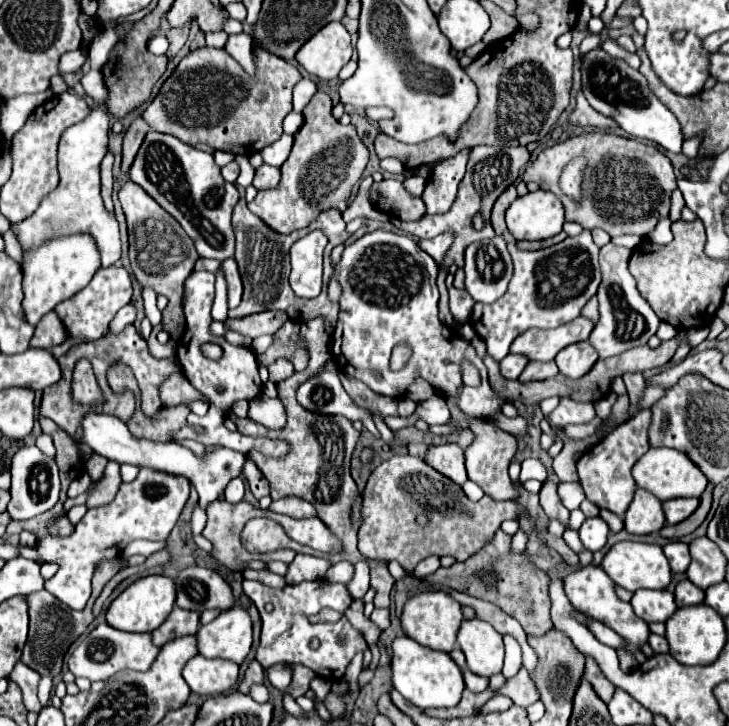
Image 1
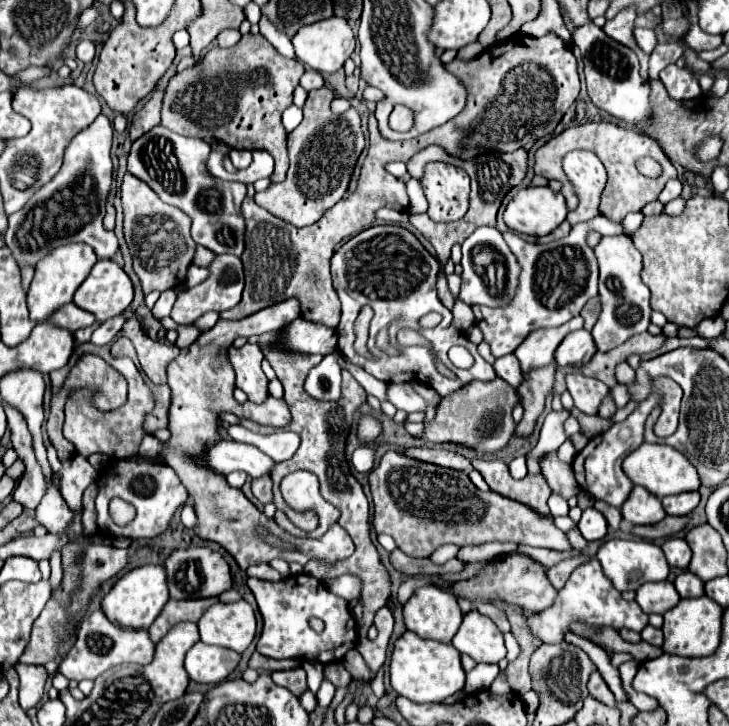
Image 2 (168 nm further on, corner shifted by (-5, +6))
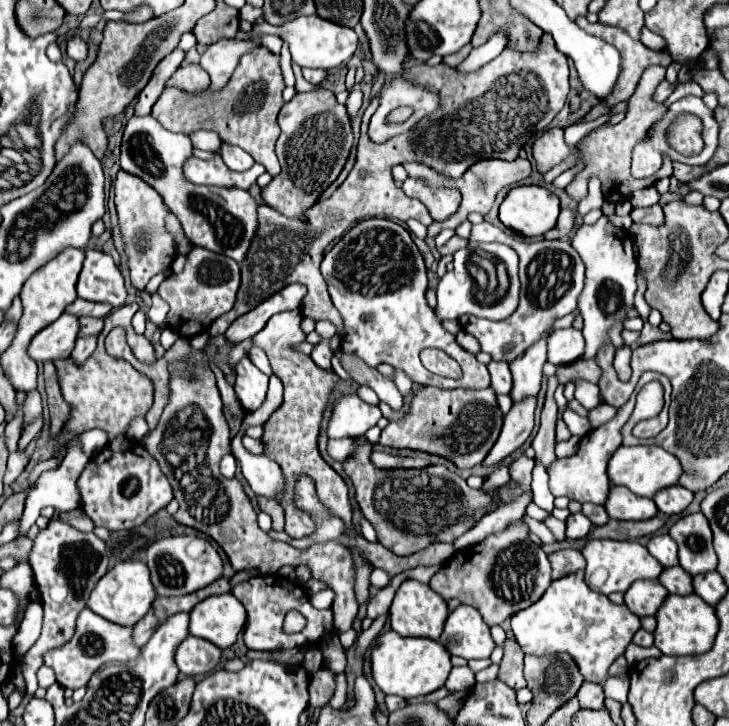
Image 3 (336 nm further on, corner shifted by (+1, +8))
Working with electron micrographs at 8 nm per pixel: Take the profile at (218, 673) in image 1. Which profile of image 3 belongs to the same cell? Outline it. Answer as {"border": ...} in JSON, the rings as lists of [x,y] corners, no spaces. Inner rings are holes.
{"border":[[[187,636],[175,650],[175,662],[185,676],[209,674],[221,660],[221,650],[203,638]]]}

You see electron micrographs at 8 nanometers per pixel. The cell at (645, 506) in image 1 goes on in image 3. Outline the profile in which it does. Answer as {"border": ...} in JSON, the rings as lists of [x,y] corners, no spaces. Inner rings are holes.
{"border":[[[611,486],[605,510],[613,520],[649,520],[657,514],[651,498],[641,498],[625,486]]]}

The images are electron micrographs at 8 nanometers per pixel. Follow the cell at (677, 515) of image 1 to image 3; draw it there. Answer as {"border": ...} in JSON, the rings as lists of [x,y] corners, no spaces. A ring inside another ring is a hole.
{"border":[[[675,484],[675,486],[669,486],[669,488],[661,490],[661,492],[657,492],[653,500],[655,500],[659,512],[671,516],[671,514],[681,514],[691,504],[693,492],[679,486],[679,484]]]}

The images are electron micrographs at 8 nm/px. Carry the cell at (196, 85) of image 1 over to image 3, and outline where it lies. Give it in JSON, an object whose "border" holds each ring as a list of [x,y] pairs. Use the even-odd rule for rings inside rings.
{"border":[[[261,46],[241,58],[241,64],[221,92],[213,94],[209,90],[203,90],[199,94],[187,94],[177,88],[165,88],[155,102],[155,118],[163,128],[181,134],[191,134],[201,128],[213,132],[217,130],[223,142],[241,146],[255,158],[255,162],[263,164],[271,176],[277,176],[281,172],[281,166],[275,156],[275,142],[279,136],[277,114],[283,106],[283,90],[285,82],[279,66],[279,56]]]}

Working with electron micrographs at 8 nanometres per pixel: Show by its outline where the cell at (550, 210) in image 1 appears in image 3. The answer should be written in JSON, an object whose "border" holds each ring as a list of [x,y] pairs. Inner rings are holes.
{"border":[[[515,186],[501,202],[499,220],[521,236],[543,236],[557,224],[559,198],[543,186]]]}

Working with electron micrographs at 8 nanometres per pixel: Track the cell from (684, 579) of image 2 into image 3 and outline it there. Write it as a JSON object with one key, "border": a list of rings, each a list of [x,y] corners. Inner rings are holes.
{"border":[[[681,566],[663,568],[659,582],[669,590],[669,594],[691,594],[693,592],[691,576]]]}

